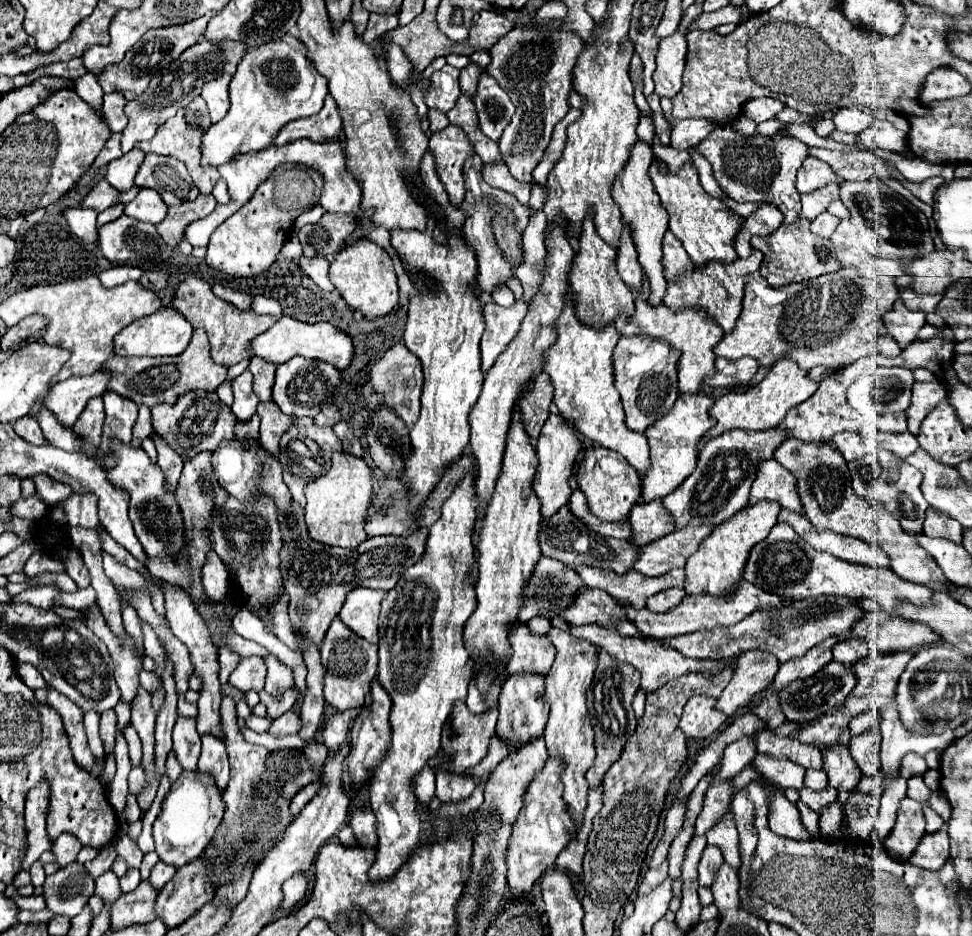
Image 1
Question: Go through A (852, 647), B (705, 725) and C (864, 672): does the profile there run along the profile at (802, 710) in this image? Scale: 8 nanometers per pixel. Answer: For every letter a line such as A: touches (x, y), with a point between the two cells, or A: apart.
A: touches (842, 663)
B: apart
C: touches (855, 678)

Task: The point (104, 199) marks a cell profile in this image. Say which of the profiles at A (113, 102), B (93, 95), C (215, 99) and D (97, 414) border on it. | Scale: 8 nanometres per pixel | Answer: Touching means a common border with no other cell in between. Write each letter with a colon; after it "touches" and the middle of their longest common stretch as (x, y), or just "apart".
A: apart
B: apart
C: apart
D: apart

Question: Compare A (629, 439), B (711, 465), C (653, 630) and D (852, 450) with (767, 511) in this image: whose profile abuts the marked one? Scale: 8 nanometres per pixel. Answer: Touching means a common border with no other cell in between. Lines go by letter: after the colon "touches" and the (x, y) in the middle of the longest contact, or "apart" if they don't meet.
A: apart
B: touches (731, 515)
C: touches (717, 595)
D: apart

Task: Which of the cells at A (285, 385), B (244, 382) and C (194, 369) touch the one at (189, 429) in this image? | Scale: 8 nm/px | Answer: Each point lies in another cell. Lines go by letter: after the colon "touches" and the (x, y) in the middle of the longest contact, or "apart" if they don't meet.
A: apart
B: touches (233, 413)
C: touches (183, 393)

